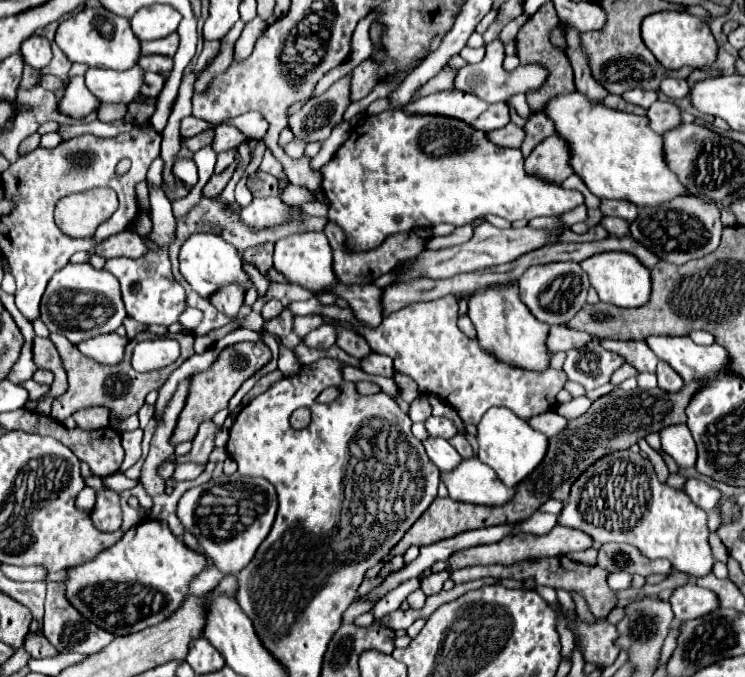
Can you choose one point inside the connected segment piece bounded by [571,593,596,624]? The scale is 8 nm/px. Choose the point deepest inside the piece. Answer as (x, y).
(581, 609)

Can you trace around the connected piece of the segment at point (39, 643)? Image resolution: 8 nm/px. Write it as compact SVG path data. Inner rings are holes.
M36 630L36 632L30 632L24 640L24 650L28 654L32 654L34 658L44 658L44 656L58 656L60 652Z

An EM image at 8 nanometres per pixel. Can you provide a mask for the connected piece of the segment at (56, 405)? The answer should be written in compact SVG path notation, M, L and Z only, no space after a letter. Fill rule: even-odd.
M52 334L52 342L56 346L56 350L60 352L60 358L62 358L62 366L68 374L68 390L56 398L52 403L52 418L58 420L58 422L64 422L66 418L70 418L74 412L82 410L82 408L92 408L92 406L106 406L110 410L110 416L112 418L118 418L118 420L124 420L132 414L138 414L138 410L144 406L144 398L148 392L152 390L158 390L164 380L178 368L176 364L182 364L184 360L188 360L188 356L194 354L194 336L184 336L184 334L172 334L174 340L178 340L180 344L180 358L166 366L166 368L160 368L160 370L152 370L152 372L144 372L144 374L138 374L134 372L134 368L130 366L130 358L132 358L132 350L138 342L138 338L130 340L128 342L128 348L126 348L126 356L124 360L118 364L118 366L102 366L102 364L96 364L92 360L88 360L86 356L82 356L78 352L78 348L64 336L60 334Z

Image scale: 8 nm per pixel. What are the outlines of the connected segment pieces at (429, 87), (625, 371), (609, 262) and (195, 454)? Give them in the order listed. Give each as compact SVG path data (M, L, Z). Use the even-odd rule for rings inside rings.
M444 68L442 72L438 72L432 80L428 80L428 84L424 84L424 88L420 88L420 92L416 92L416 96L412 96L410 104L416 102L420 96L428 96L440 90L452 90L452 80L454 80L454 72L452 68Z
M622 364L622 366L612 374L612 380L610 380L610 382L618 386L618 384L624 382L626 378L634 378L634 376L636 376L636 370L632 368L632 364Z
M602 252L580 262L584 272L590 276L590 284L596 288L602 302L620 306L620 308L638 308L650 300L652 294L652 278L650 270L636 260L636 256L628 252Z
M202 422L196 438L192 440L192 450L186 456L178 456L176 462L180 462L180 460L196 460L196 464L206 464L208 454L214 448L214 434L216 432L218 432L218 428L214 426L214 422Z

